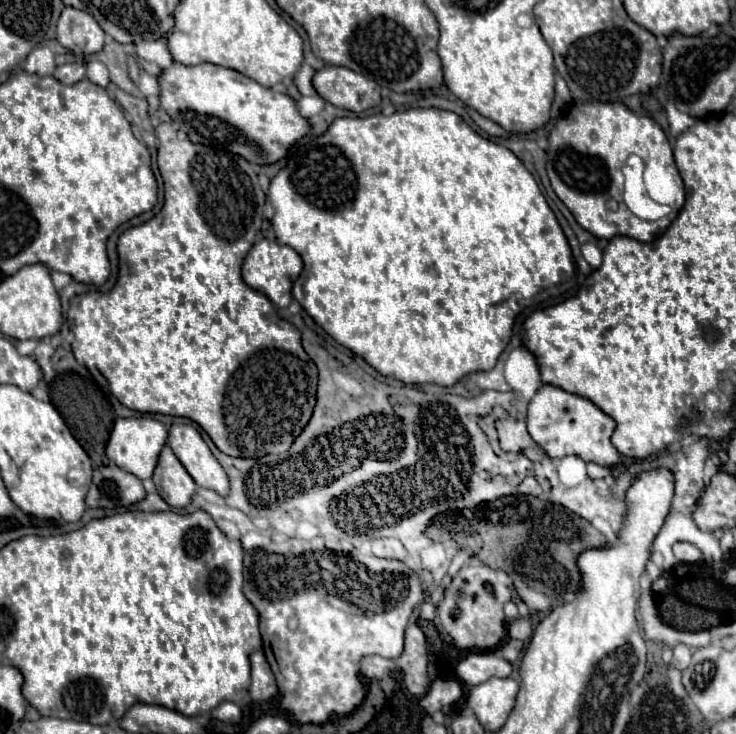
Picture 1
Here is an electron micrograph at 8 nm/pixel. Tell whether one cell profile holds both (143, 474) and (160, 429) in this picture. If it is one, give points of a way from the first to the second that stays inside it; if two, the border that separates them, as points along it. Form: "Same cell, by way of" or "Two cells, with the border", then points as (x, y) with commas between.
Same cell, by way of (148, 451)

